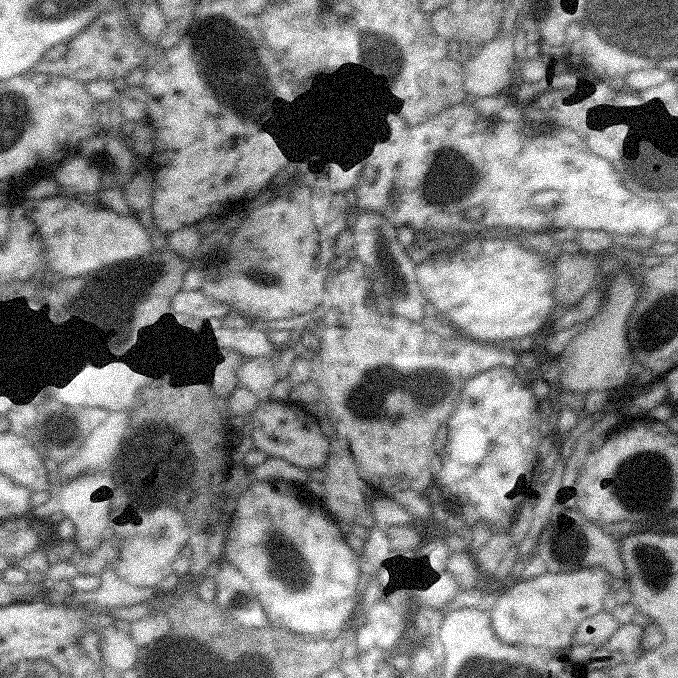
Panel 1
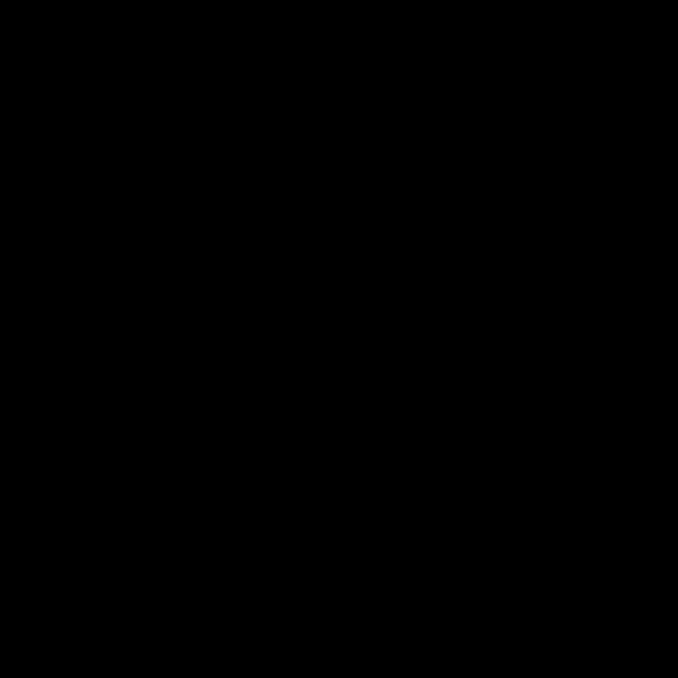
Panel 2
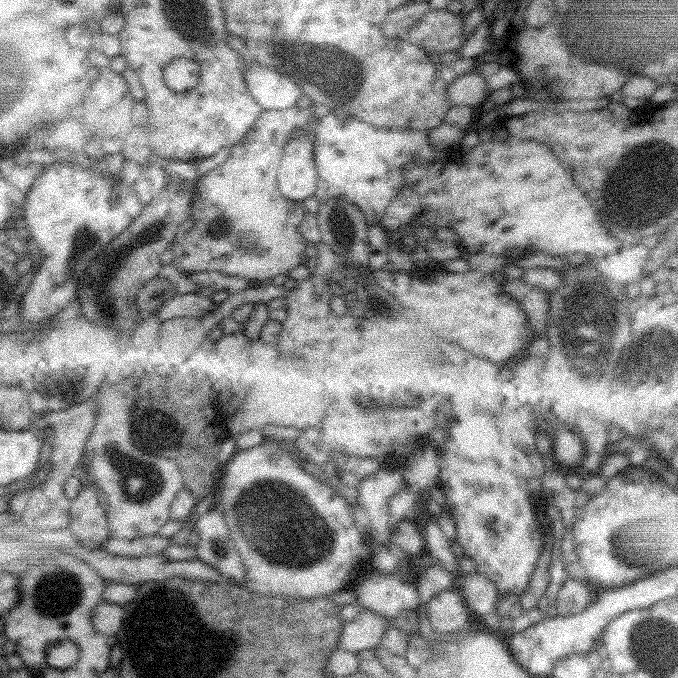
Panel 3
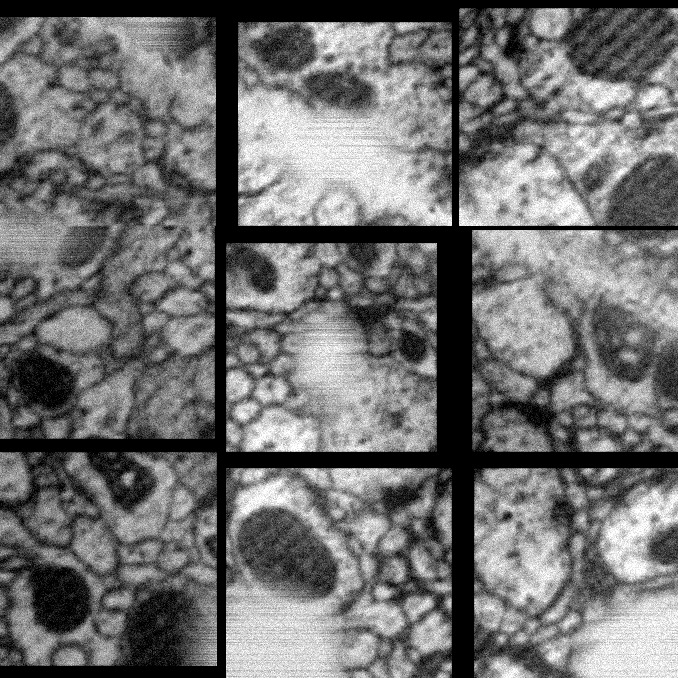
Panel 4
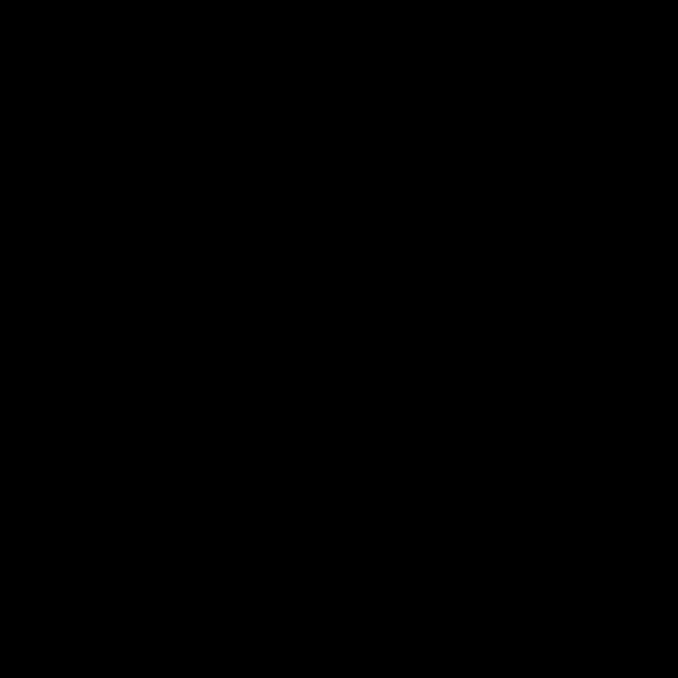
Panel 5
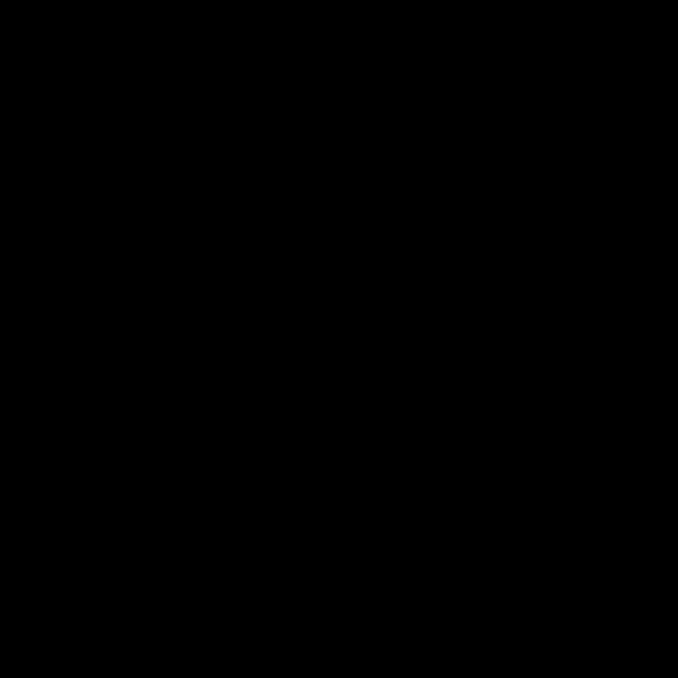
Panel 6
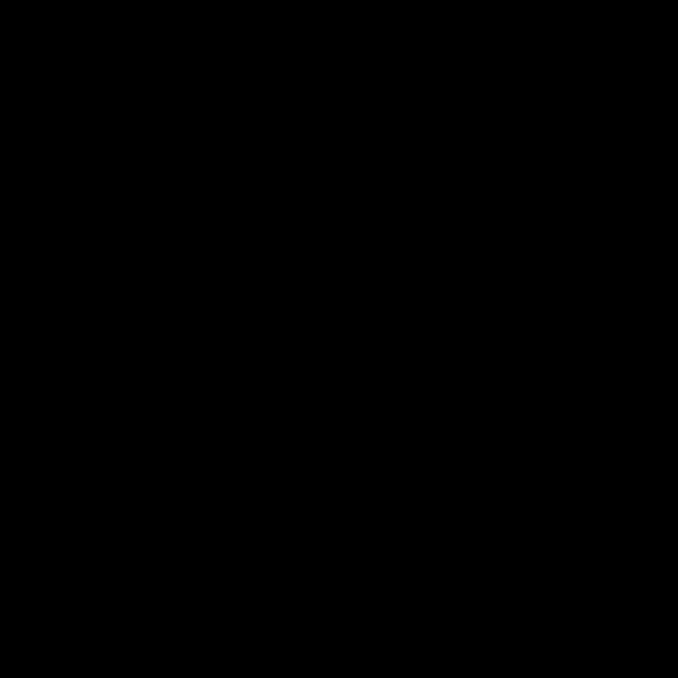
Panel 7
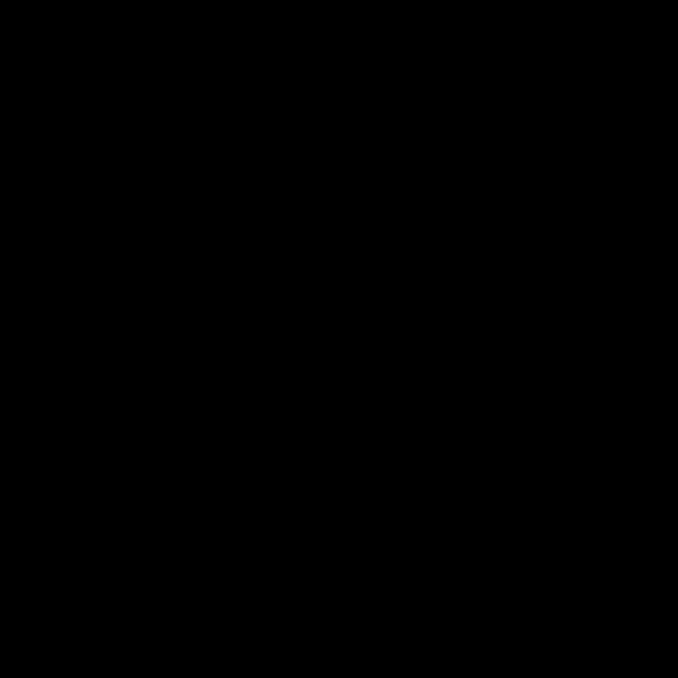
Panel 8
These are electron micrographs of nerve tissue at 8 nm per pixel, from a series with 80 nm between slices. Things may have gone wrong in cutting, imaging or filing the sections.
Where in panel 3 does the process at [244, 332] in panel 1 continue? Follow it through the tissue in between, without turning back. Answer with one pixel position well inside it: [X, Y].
[177, 306]

